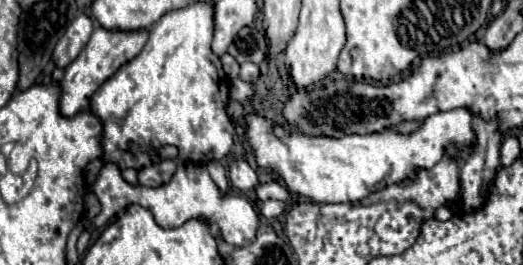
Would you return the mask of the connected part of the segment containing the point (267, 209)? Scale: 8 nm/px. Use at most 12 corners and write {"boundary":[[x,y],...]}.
{"boundary":[[265,201],[261,215],[279,217],[285,211],[283,201]]}

